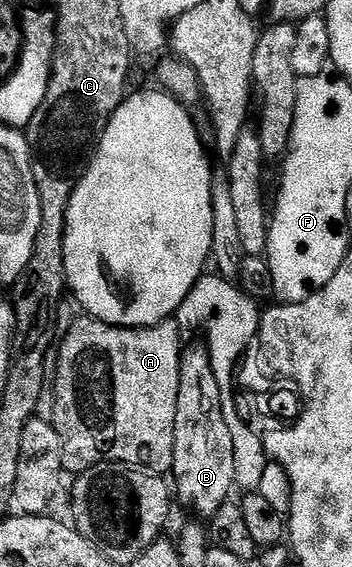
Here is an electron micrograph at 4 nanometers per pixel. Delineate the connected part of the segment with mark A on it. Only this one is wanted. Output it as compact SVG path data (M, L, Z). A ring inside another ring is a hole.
M80 317L72 320L71 326L68 331L64 332L63 338L65 339L61 343L61 356L56 356L55 367L57 363L57 400L53 403L53 415L51 414L51 422L55 430L59 433L59 441L63 441L63 465L66 472L80 473L91 469L95 465L100 463L128 463L130 467L140 467L142 469L148 469L154 473L169 473L173 470L173 458L175 457L175 413L177 412L177 406L179 405L179 377L181 376L181 357L183 354L183 346L181 347L181 331L173 324L173 321L166 321L163 323L156 323L154 327L113 327L109 323L104 323L98 319L92 317Z

